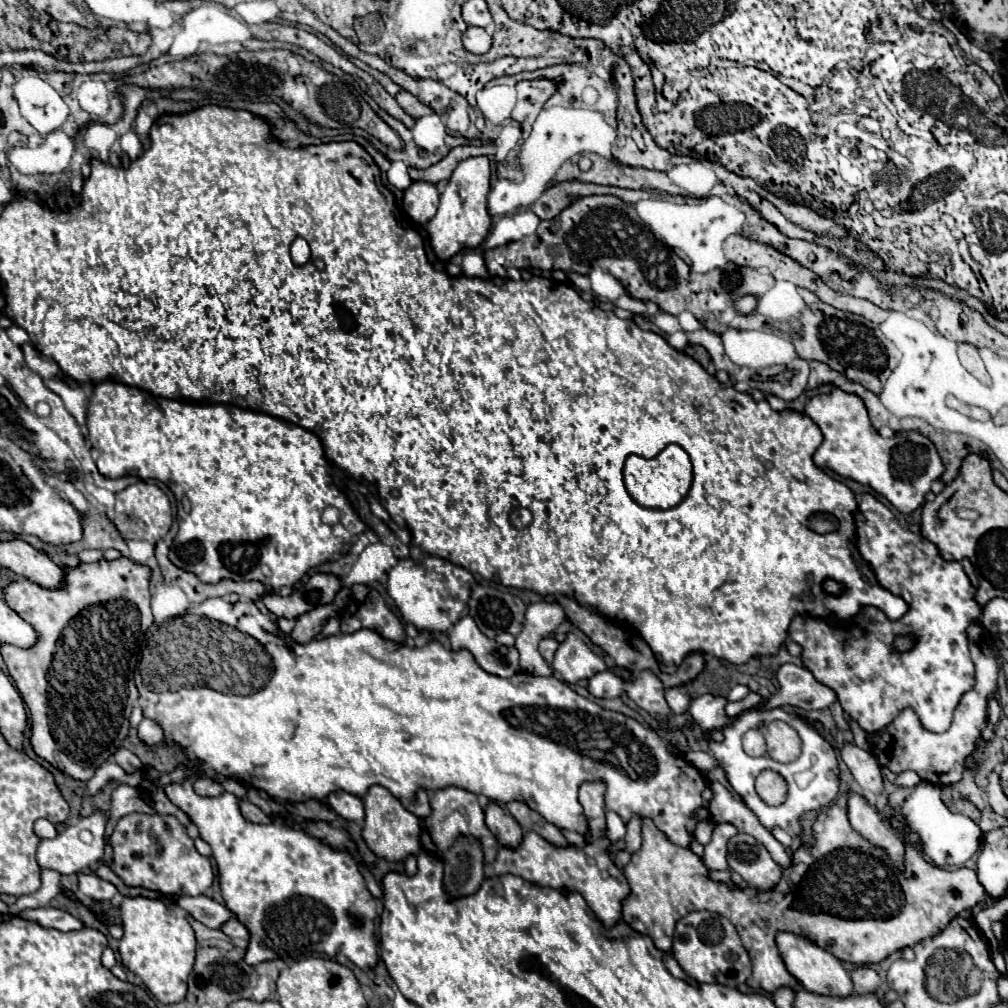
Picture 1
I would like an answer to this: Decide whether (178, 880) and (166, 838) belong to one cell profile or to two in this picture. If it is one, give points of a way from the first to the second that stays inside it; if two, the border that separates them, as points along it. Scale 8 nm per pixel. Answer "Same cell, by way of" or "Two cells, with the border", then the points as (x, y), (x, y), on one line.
Same cell, by way of (168, 860)

